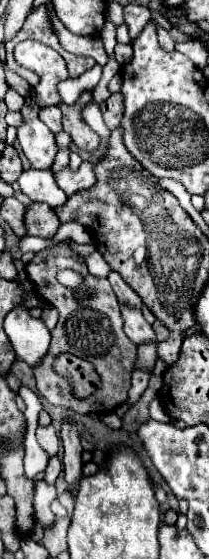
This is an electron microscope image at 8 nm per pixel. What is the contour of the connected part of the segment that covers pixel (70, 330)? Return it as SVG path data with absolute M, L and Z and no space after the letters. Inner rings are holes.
M63 245L51 247L47 251L37 253L37 257L25 267L25 271L27 271L29 279L35 285L35 291L41 291L45 301L59 309L59 323L51 331L53 339L51 339L49 353L45 355L41 367L37 367L37 371L35 371L37 391L49 403L59 405L63 409L71 409L71 411L75 411L79 415L87 415L89 411L109 413L117 405L125 403L127 391L131 387L131 371L133 371L133 363L135 363L135 357L137 357L137 347L123 333L121 307L119 307L119 301L117 301L109 281L91 275L87 265L77 261L77 253L71 251L69 247L63 247ZM61 269L73 269L73 271L85 275L87 291L95 291L95 295L89 297L89 299L83 299L83 301L75 301L75 291L63 287L57 281L57 273ZM59 353L71 353L75 357L91 361L95 365L95 369L97 369L99 377L101 377L101 387L93 395L89 395L85 399L75 399L71 383L67 383L65 377L59 377L55 373L55 369L53 369L53 361L55 361L55 357Z

